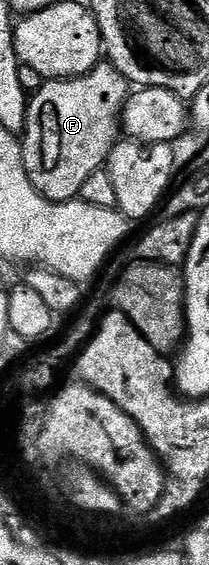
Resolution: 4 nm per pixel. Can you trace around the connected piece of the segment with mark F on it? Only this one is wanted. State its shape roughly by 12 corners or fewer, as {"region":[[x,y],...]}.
{"region":[[107,61],[45,82],[22,132],[40,195],[67,203],[122,131],[130,84]]}

